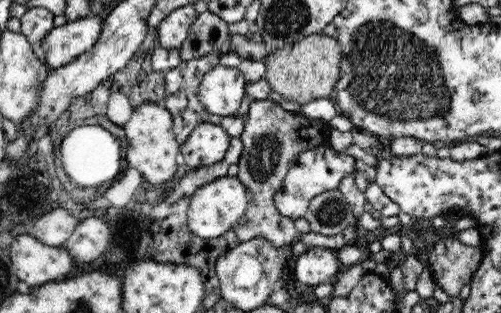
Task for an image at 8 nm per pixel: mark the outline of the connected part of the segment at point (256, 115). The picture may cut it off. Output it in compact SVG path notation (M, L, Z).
M253 100L247 113L240 117L243 120L243 133L239 135L239 139L243 142L243 153L237 161L237 176L247 188L249 203L247 211L233 228L241 242L262 235L275 247L283 247L292 243L293 239L299 240L301 233L294 220L281 215L277 210L273 201L274 193L279 191L296 155L308 149L327 147L331 128L321 119L313 119L302 112L283 110L273 100Z

